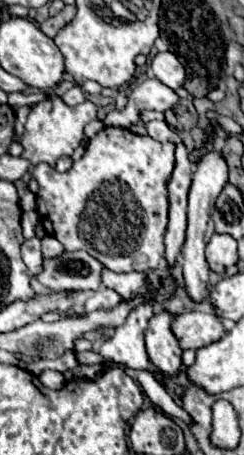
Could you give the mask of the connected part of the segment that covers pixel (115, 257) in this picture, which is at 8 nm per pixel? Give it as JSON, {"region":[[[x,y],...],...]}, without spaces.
{"region":[[[105,127],[87,145],[85,155],[65,173],[39,163],[31,175],[39,183],[37,213],[47,235],[61,241],[65,251],[87,251],[99,263],[117,273],[155,269],[165,257],[165,227],[167,227],[167,181],[175,165],[175,145],[153,141],[149,135],[139,137],[127,129]]]}

